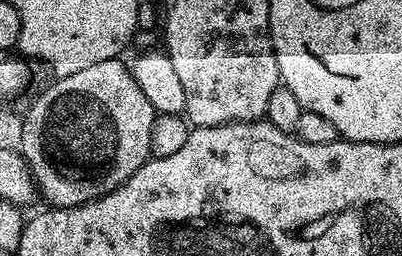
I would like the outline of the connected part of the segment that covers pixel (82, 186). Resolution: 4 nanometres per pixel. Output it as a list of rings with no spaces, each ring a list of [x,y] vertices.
[[[116,58],[106,60],[105,62],[97,62],[97,66],[89,66],[86,70],[77,70],[77,74],[69,74],[68,76],[60,76],[51,84],[35,101],[31,104],[31,109],[27,112],[27,117],[23,120],[23,129],[19,132],[18,151],[22,152],[25,162],[29,166],[29,170],[35,179],[35,187],[38,195],[43,196],[46,202],[53,208],[72,208],[73,206],[81,206],[88,204],[94,200],[99,200],[105,194],[109,194],[113,190],[117,190],[119,184],[123,184],[133,174],[137,174],[137,170],[152,155],[151,152],[151,135],[155,132],[155,119],[157,113],[153,106],[149,106],[149,98],[145,98],[145,94],[141,90],[141,86],[137,86],[137,82],[133,78],[130,67],[126,63],[122,64],[122,59]]]

